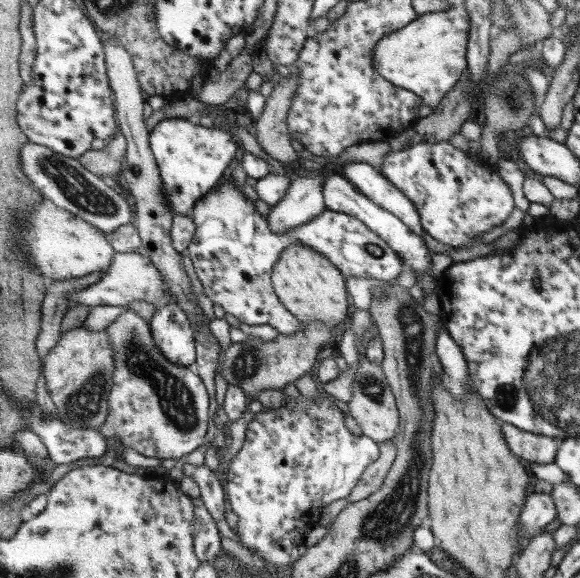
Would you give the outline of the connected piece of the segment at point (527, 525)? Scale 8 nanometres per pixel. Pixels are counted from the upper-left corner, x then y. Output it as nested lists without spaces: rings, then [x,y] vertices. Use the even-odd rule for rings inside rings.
[[[533,492],[532,495],[528,495],[525,507],[520,514],[521,552],[529,540],[541,534],[546,525],[554,521],[556,515],[554,501],[549,495],[541,492]]]

